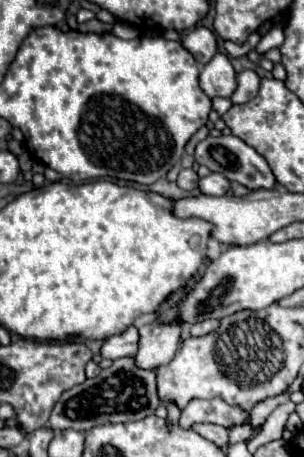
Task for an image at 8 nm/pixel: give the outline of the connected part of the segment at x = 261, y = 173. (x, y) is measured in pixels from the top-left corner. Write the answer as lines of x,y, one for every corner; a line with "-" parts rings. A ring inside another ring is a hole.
208,135
204,141
200,141
196,145
194,159
200,165
206,165
210,171
224,173
224,177
228,177
230,181
242,183
242,185
246,185
252,191
256,191
256,189
274,189
276,187
276,177
270,171
270,167
264,161
264,157
260,157
260,153
256,153
250,145
246,145
236,135
220,135
220,137

